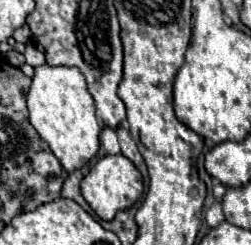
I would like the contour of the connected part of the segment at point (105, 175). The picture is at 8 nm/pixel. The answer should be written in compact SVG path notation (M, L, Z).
M105 155L101 157L81 181L81 193L91 205L91 209L105 221L111 221L117 211L129 209L143 193L143 181L137 167L125 155Z

